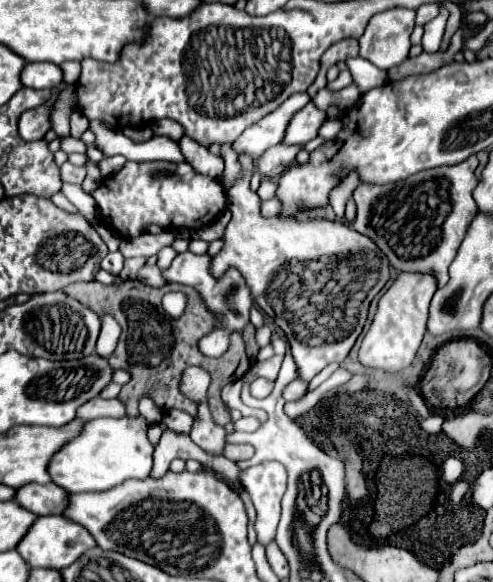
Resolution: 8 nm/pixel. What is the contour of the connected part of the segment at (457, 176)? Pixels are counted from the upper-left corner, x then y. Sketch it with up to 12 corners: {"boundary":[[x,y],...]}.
{"boundary":[[477,156],[359,184],[351,226],[397,272],[449,282]]}

